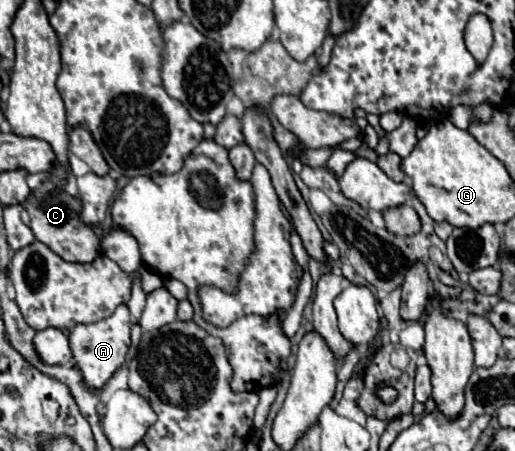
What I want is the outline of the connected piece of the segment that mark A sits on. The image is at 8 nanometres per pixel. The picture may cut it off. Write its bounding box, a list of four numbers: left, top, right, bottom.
[70,304,130,390]

